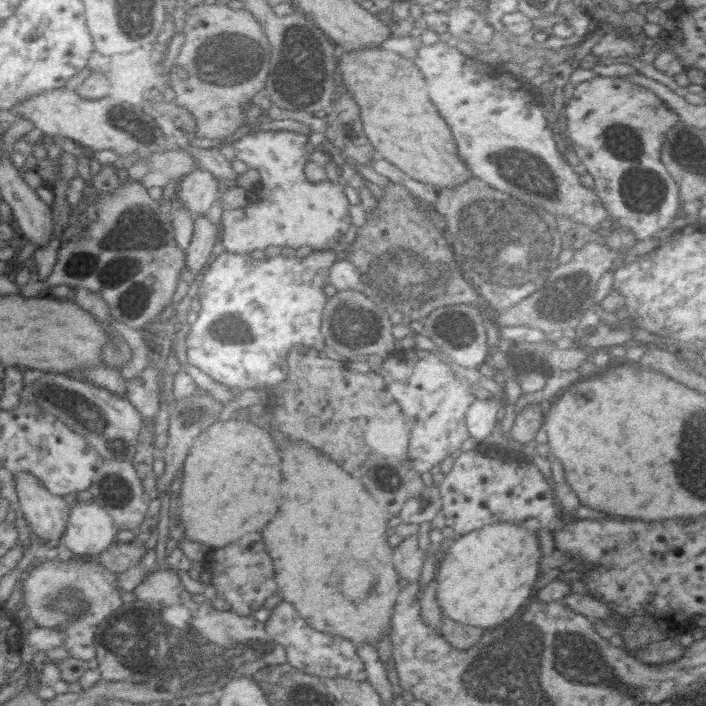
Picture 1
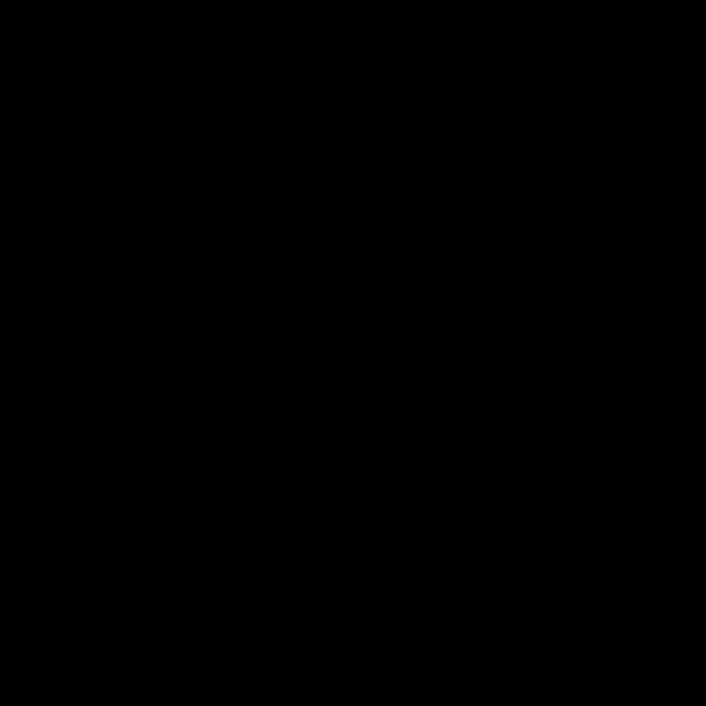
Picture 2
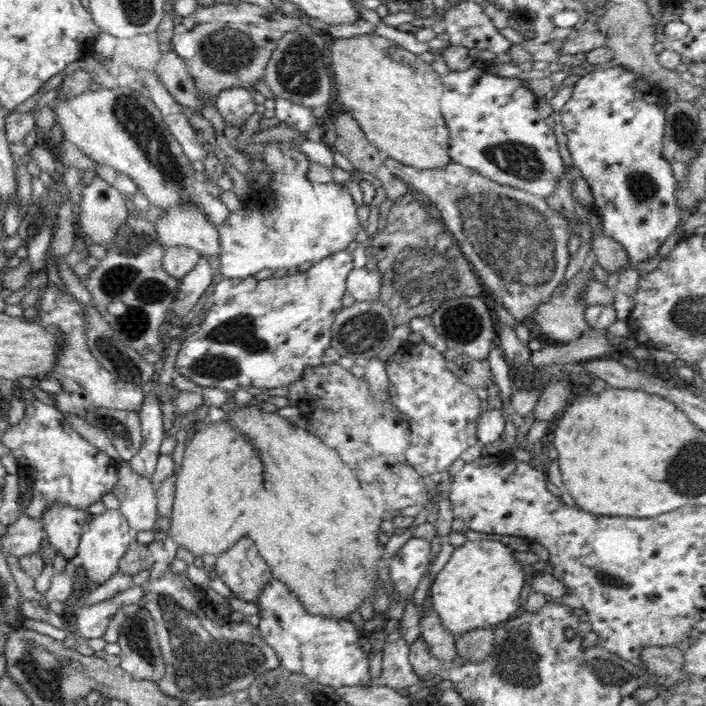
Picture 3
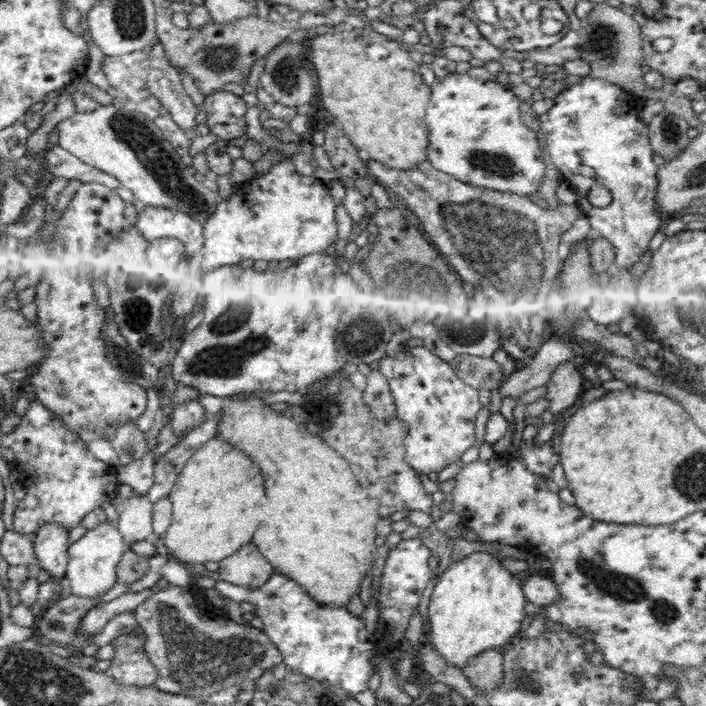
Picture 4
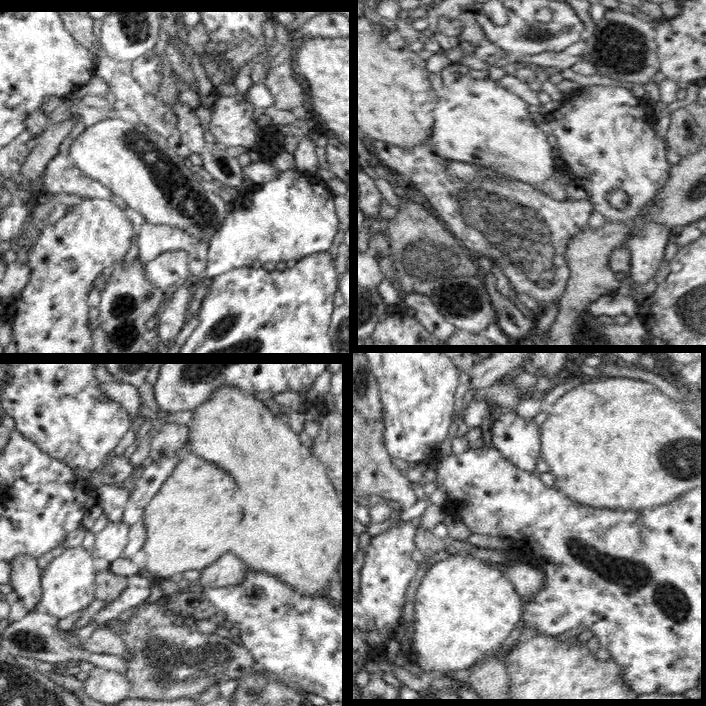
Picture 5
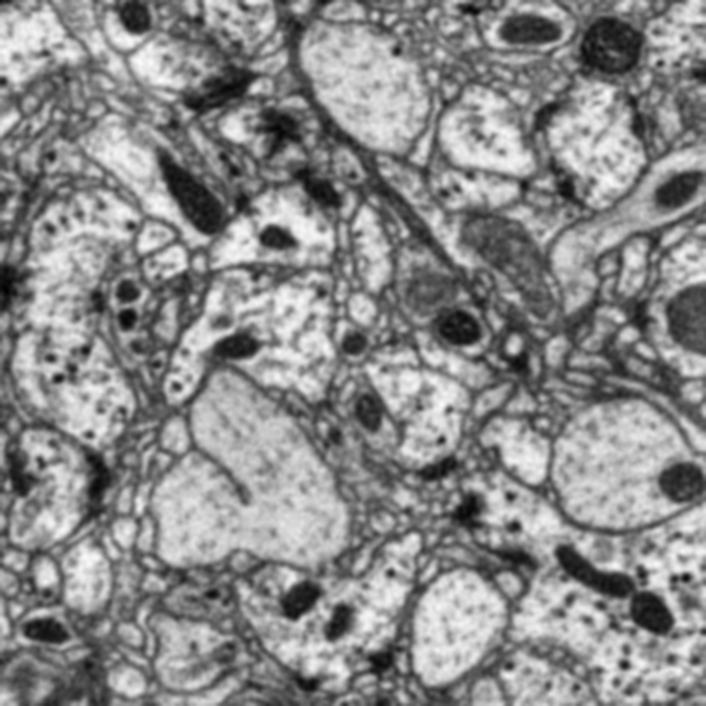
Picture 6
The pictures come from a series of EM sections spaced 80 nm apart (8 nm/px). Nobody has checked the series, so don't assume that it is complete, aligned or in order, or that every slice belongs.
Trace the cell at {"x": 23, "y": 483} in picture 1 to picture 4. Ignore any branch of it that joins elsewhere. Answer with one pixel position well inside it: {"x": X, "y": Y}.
{"x": 51, "y": 542}

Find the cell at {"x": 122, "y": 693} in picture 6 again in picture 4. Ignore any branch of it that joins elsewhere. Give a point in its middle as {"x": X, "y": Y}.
{"x": 131, "y": 666}

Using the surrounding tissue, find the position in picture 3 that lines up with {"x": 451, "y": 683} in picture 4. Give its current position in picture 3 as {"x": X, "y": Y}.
{"x": 450, "y": 669}

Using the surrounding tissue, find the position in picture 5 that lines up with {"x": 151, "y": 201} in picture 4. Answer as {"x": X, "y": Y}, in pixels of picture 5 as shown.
{"x": 156, "y": 211}

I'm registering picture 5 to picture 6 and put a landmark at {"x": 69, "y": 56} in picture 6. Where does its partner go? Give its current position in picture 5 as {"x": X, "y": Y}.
{"x": 69, "y": 63}

